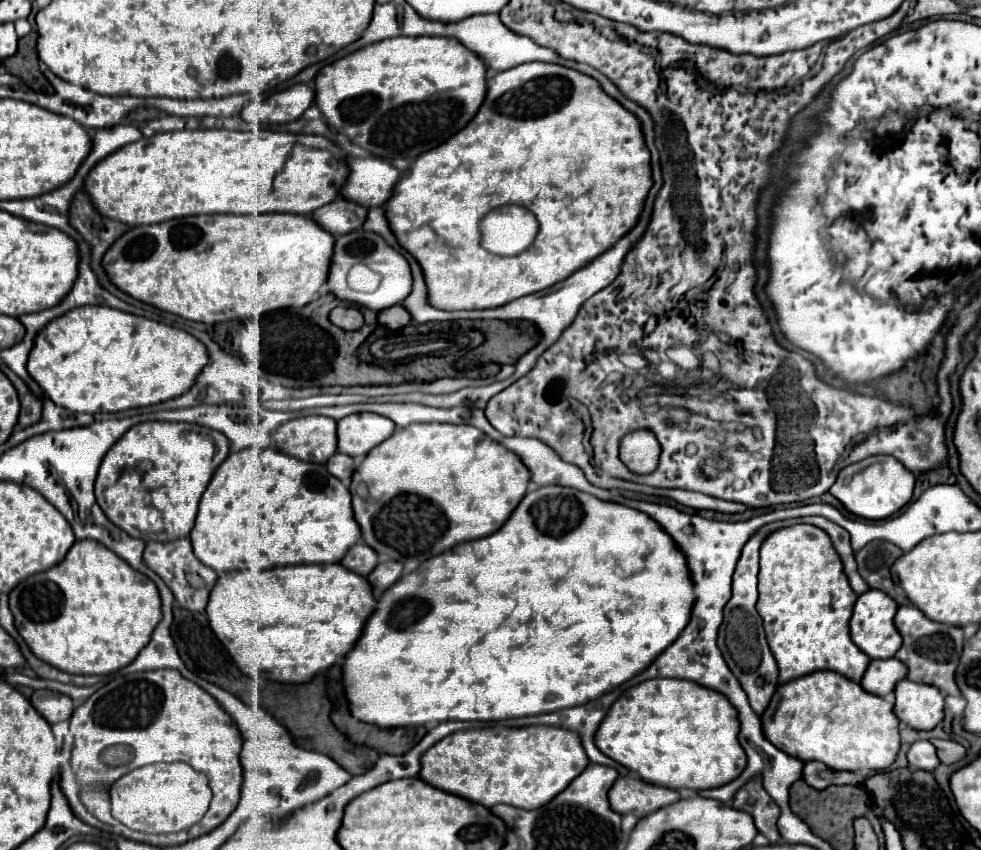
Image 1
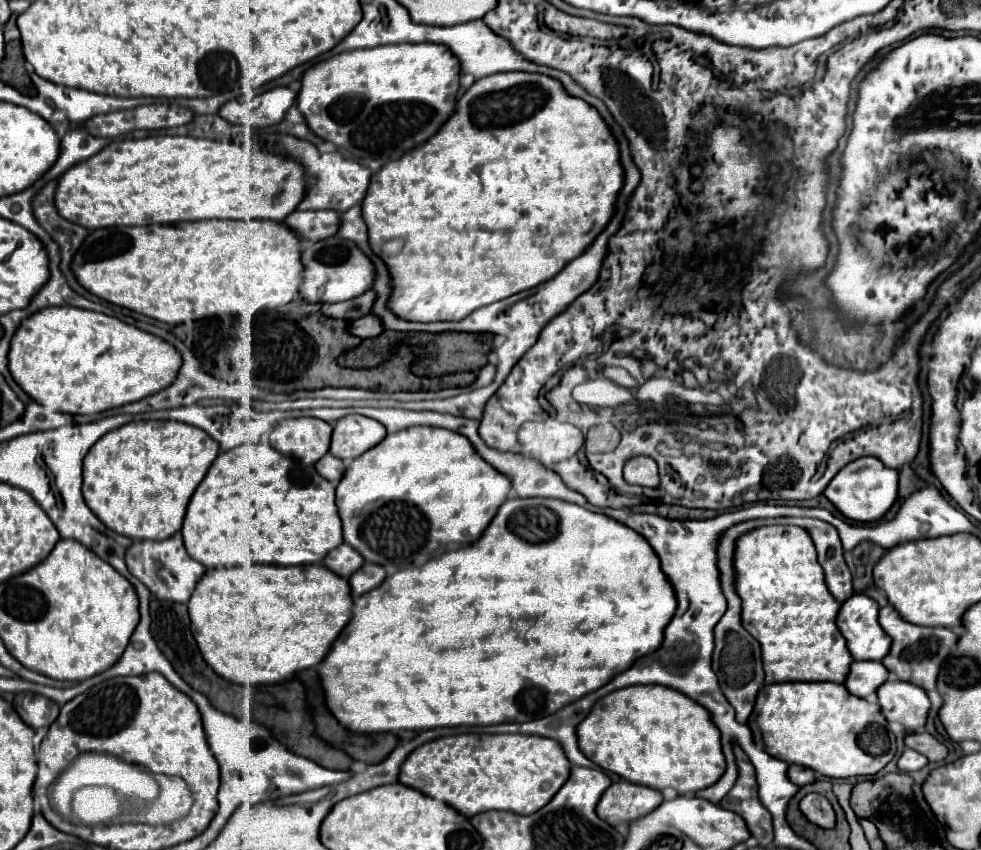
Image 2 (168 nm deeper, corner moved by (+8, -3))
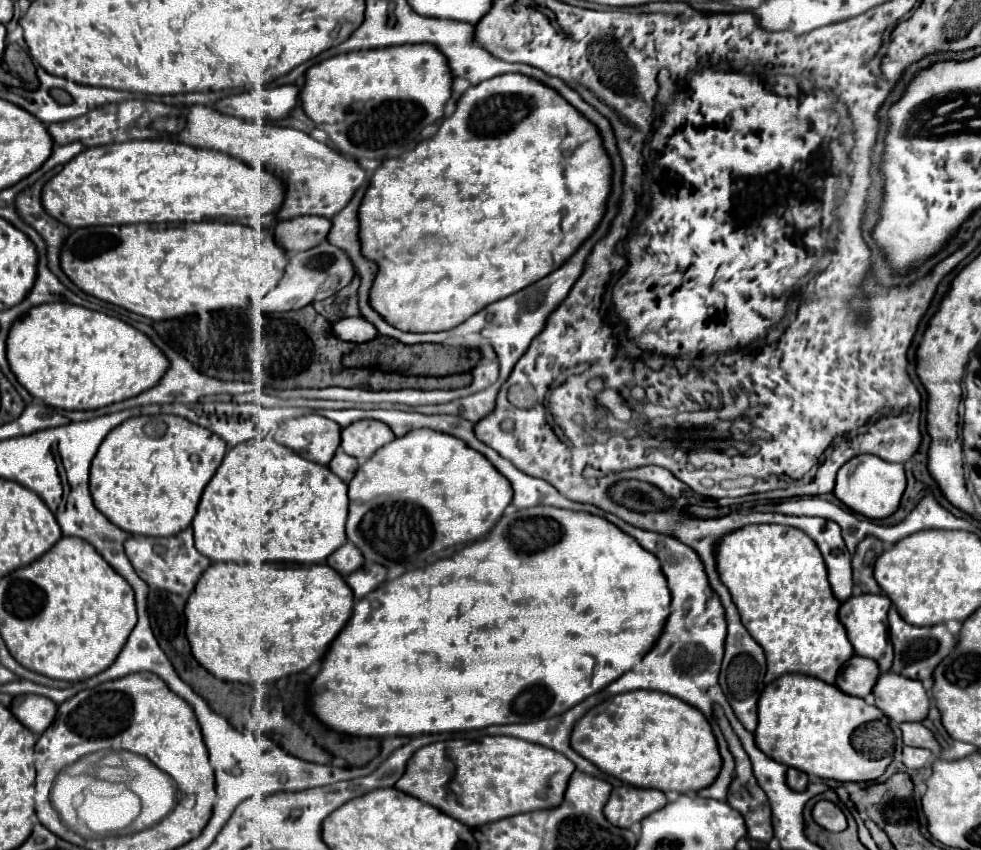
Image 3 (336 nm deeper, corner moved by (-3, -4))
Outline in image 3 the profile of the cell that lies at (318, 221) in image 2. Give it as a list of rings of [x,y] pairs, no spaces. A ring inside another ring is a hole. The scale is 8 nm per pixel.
[[[308,215],[290,221],[276,221],[274,239],[288,253],[306,251],[316,247],[328,235],[328,219],[320,219],[318,215]]]

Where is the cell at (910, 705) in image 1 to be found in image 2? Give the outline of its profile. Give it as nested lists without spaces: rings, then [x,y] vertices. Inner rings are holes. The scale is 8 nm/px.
[[[887,680],[883,686],[879,686],[877,696],[879,696],[881,714],[889,720],[888,730],[893,734],[897,735],[903,730],[917,732],[925,726],[927,712],[929,712],[929,698],[925,690],[921,690],[919,686],[909,686],[907,682],[901,682],[901,680]]]

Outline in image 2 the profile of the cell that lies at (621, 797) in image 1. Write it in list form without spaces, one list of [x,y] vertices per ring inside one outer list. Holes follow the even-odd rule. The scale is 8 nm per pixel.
[[[619,780],[603,792],[597,804],[597,816],[611,826],[617,826],[621,822],[633,822],[647,816],[657,806],[661,806],[661,802],[663,794],[659,790]]]

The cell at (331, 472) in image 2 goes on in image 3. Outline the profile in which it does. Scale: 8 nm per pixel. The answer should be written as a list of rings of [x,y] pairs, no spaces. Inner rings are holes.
[[[338,449],[336,455],[334,455],[334,459],[330,461],[330,469],[332,469],[332,471],[334,471],[342,481],[346,481],[346,483],[354,477],[358,465],[360,465],[358,459],[346,455],[342,449]]]

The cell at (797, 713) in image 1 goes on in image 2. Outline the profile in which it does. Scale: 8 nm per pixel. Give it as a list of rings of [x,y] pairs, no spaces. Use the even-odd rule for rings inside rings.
[[[781,682],[763,686],[757,694],[755,710],[749,716],[749,728],[753,732],[755,742],[767,754],[789,764],[811,768],[831,778],[877,774],[895,756],[895,736],[887,730],[887,720],[883,718],[879,706],[849,694],[845,686],[833,682]]]

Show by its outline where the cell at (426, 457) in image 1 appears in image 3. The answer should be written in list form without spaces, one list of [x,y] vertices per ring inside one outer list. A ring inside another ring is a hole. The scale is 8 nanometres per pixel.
[[[416,429],[416,431],[412,431],[412,433],[404,435],[404,437],[394,439],[384,449],[376,451],[376,455],[372,455],[356,471],[354,479],[350,481],[350,493],[348,495],[350,495],[350,511],[348,511],[348,521],[346,521],[346,535],[362,551],[362,555],[364,555],[366,561],[384,565],[388,569],[388,577],[390,579],[402,575],[408,569],[416,569],[416,567],[424,565],[424,561],[428,561],[428,557],[432,557],[434,553],[438,553],[438,551],[442,551],[446,547],[452,547],[456,543],[470,543],[470,541],[476,541],[480,535],[486,535],[496,525],[496,521],[502,517],[504,509],[512,501],[512,489],[510,489],[508,479],[504,479],[504,475],[500,475],[492,467],[492,463],[488,463],[488,459],[484,459],[484,455],[480,455],[478,451],[472,451],[464,441],[460,441],[456,437],[446,435],[446,433],[436,433],[432,429]]]

